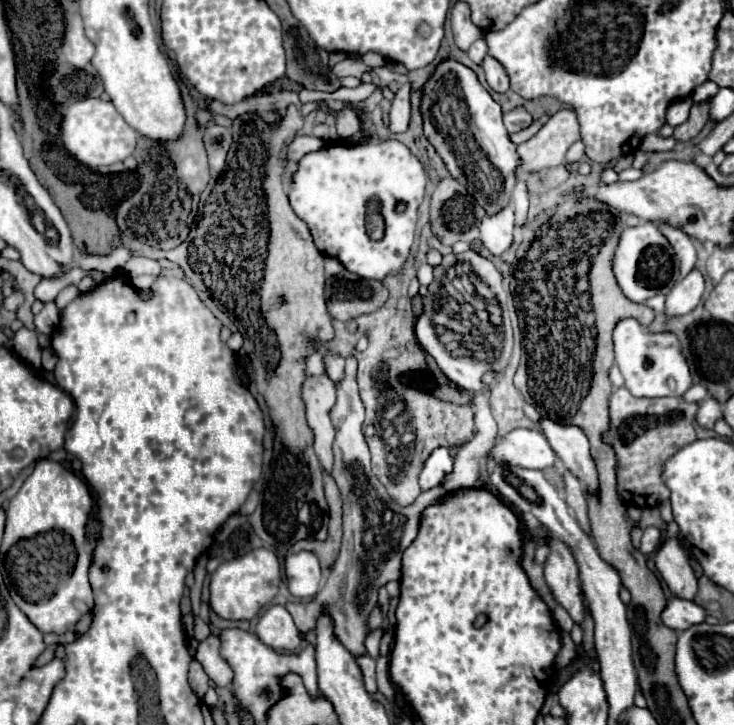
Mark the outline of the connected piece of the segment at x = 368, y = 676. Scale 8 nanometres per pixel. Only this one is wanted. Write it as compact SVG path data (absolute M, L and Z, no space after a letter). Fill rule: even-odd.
M366 655L366 659L358 659L358 665L360 665L362 673L364 673L364 681L366 681L368 693L374 695L378 691L378 687L376 687L376 661Z

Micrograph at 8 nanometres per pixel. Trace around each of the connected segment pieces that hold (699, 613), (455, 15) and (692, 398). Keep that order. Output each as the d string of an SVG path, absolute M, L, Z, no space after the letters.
M684 599L668 601L666 611L662 613L662 621L674 631L686 631L692 625L702 623L704 619L706 619L706 611L696 603Z
M458 1L456 7L452 9L452 33L454 33L454 43L458 49L466 51L476 39L482 39L484 33L480 27L476 27L472 21L470 21L470 9L466 3Z
M694 385L694 387L690 387L690 389L682 395L682 399L688 401L688 403L700 403L702 399L706 399L706 395L708 395L706 387L698 387L698 385Z

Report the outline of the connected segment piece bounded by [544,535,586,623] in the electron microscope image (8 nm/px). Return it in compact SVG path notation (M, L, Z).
M548 537L546 541L550 553L544 561L544 579L554 595L554 599L568 611L568 615L580 623L584 617L584 593L578 577L578 565L570 553L570 549L556 537Z

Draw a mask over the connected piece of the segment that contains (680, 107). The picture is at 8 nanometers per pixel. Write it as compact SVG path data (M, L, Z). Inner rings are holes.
M691 97L674 101L667 109L666 118L685 118L686 121L689 117L692 104L693 100Z

